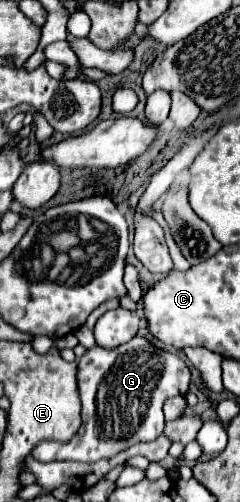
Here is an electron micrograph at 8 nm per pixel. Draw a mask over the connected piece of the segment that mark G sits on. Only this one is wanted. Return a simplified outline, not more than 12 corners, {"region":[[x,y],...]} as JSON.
{"region":[[134,336],[78,360],[82,430],[38,462],[112,458],[162,434],[178,354]]}

